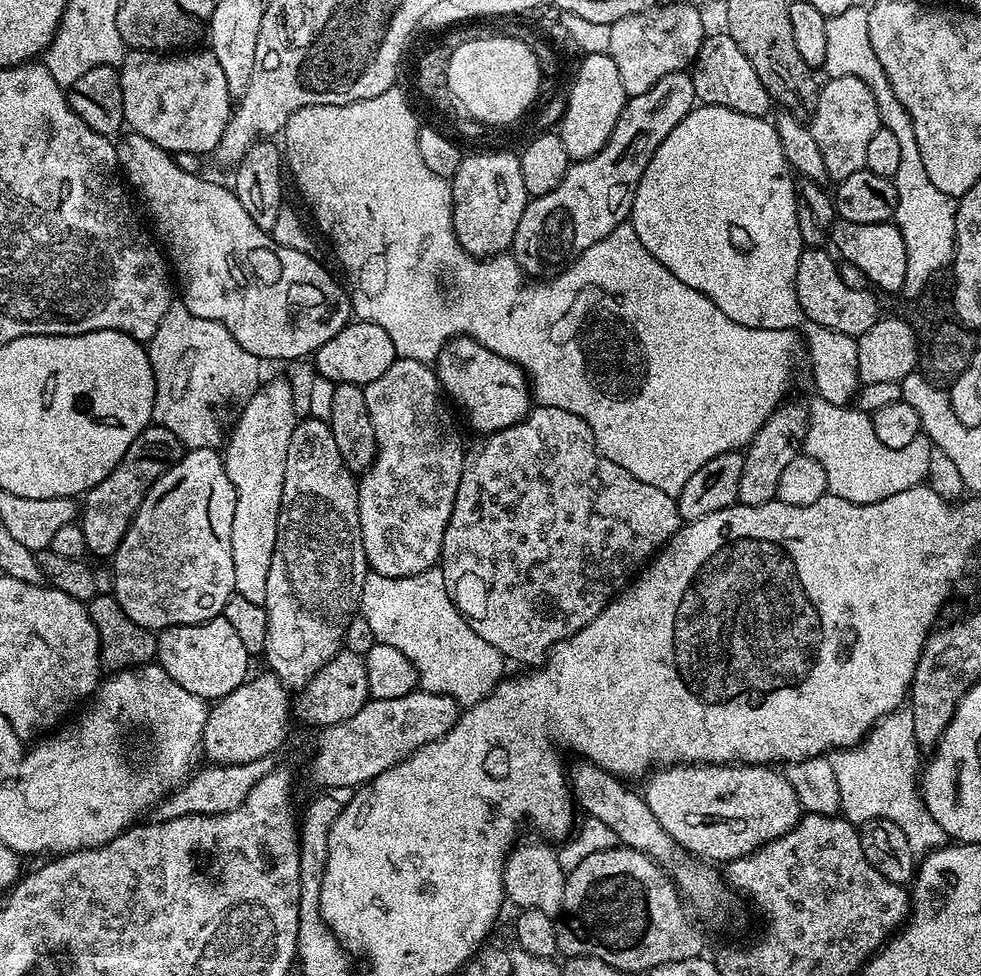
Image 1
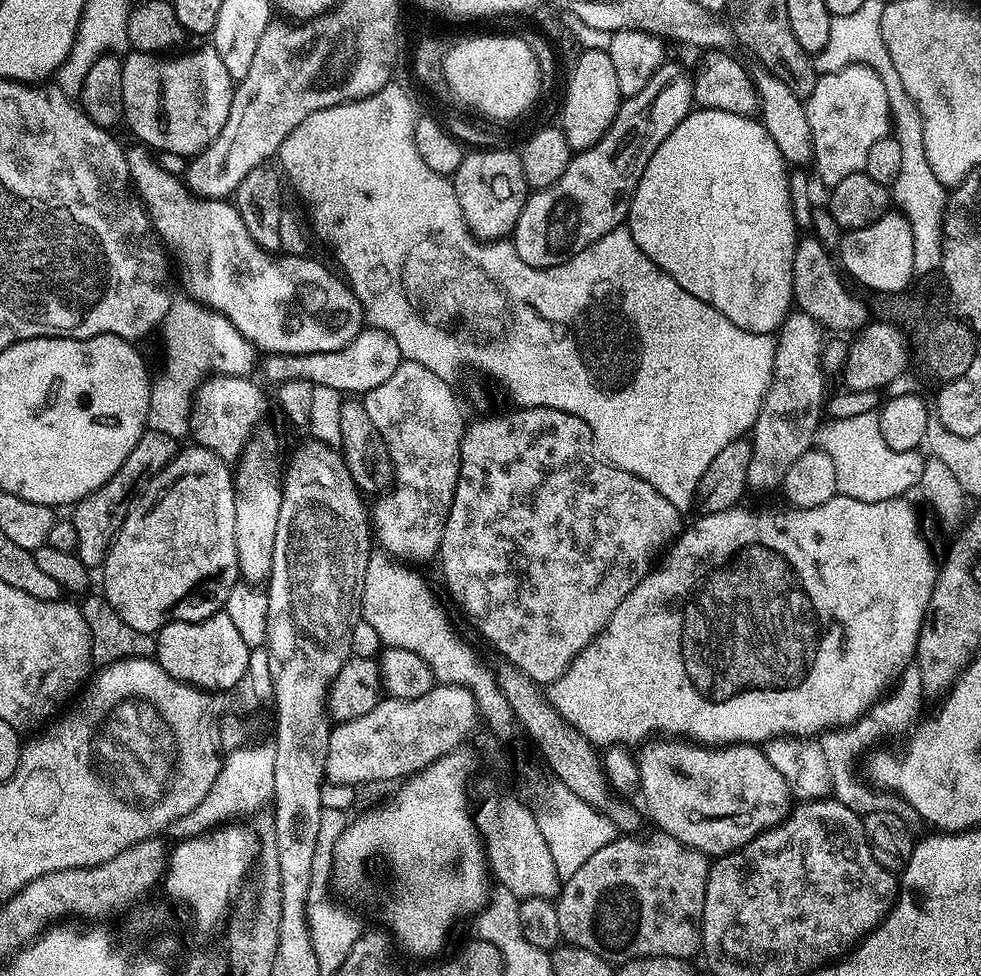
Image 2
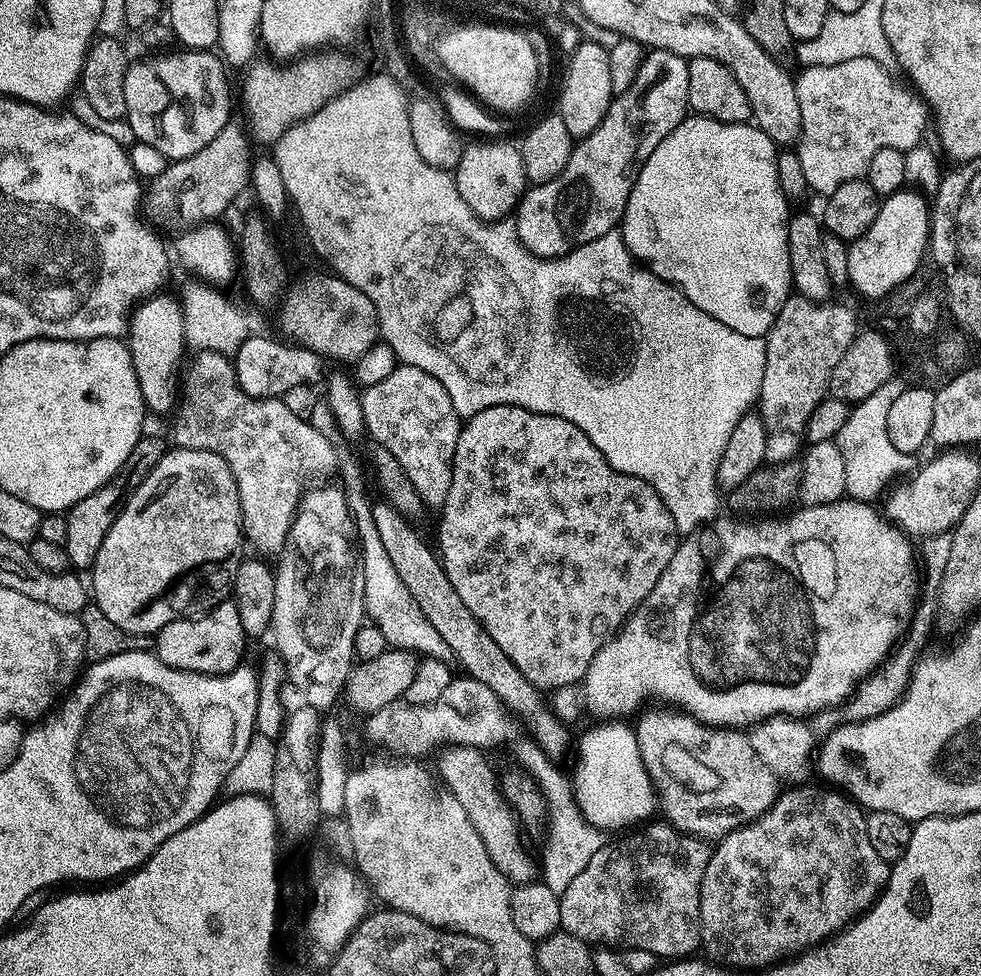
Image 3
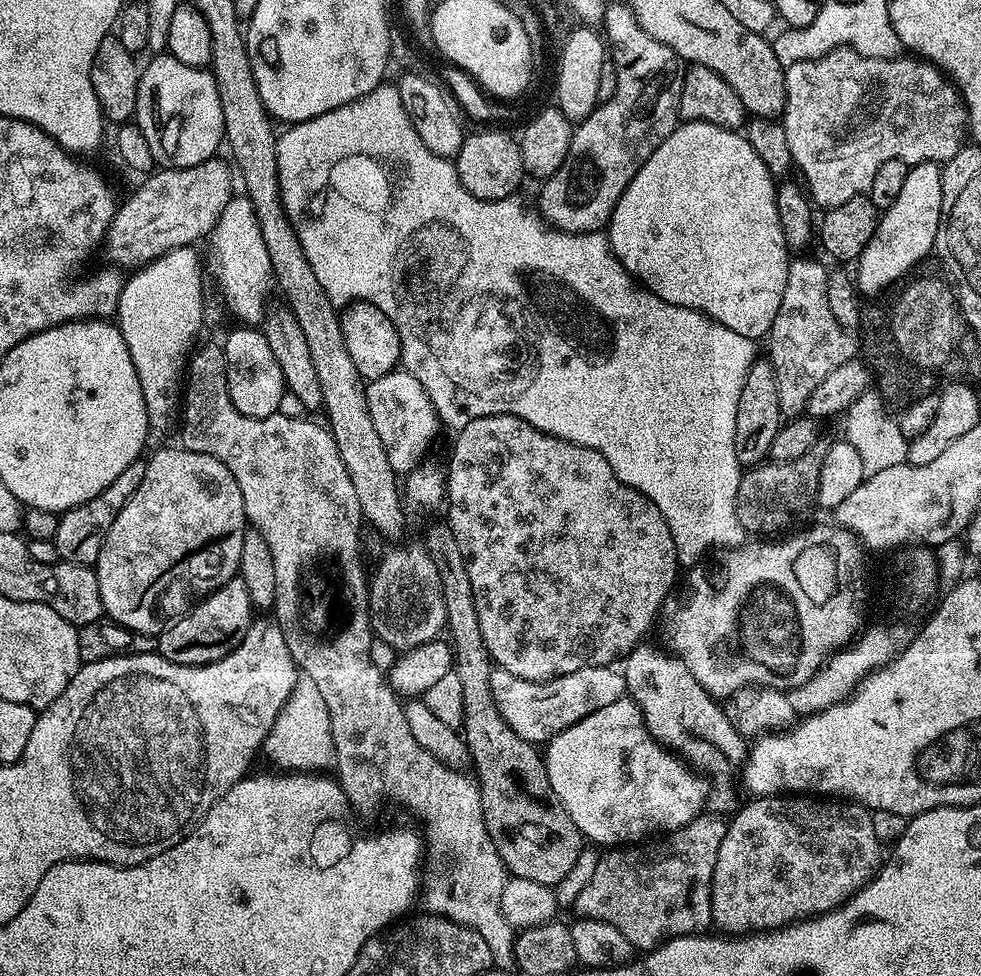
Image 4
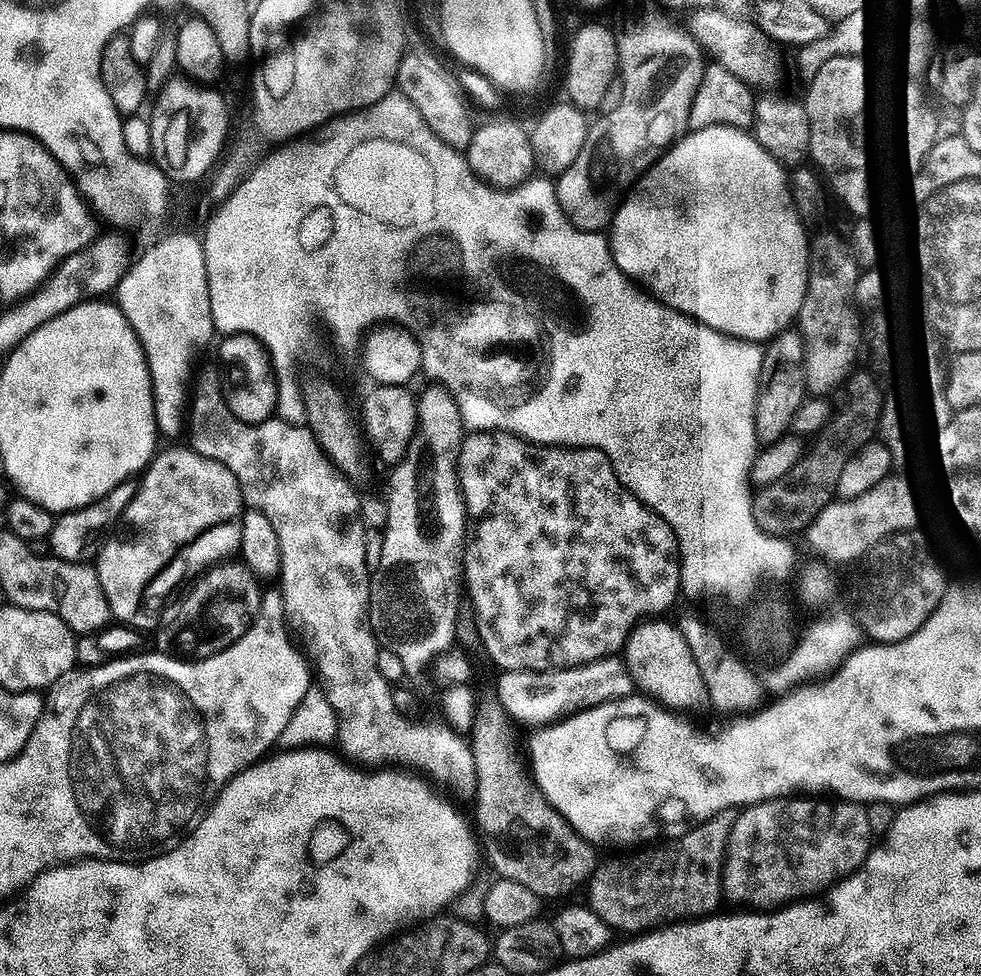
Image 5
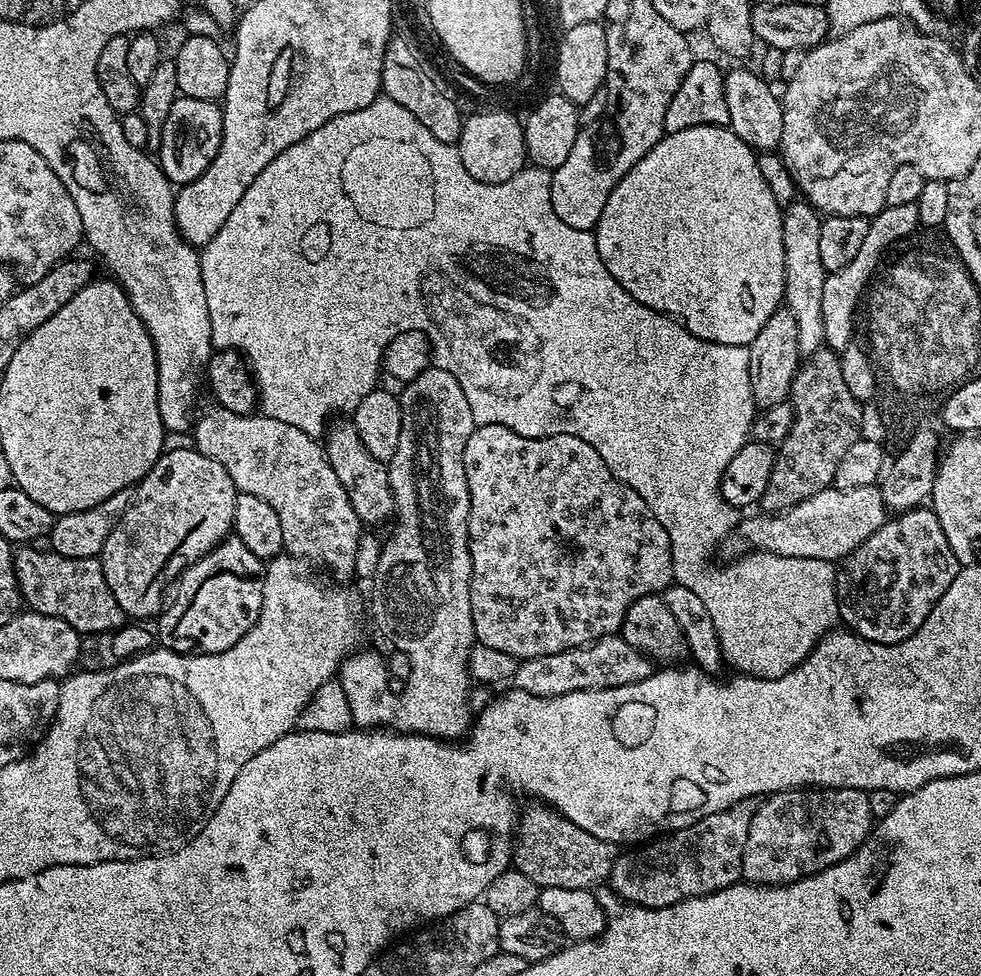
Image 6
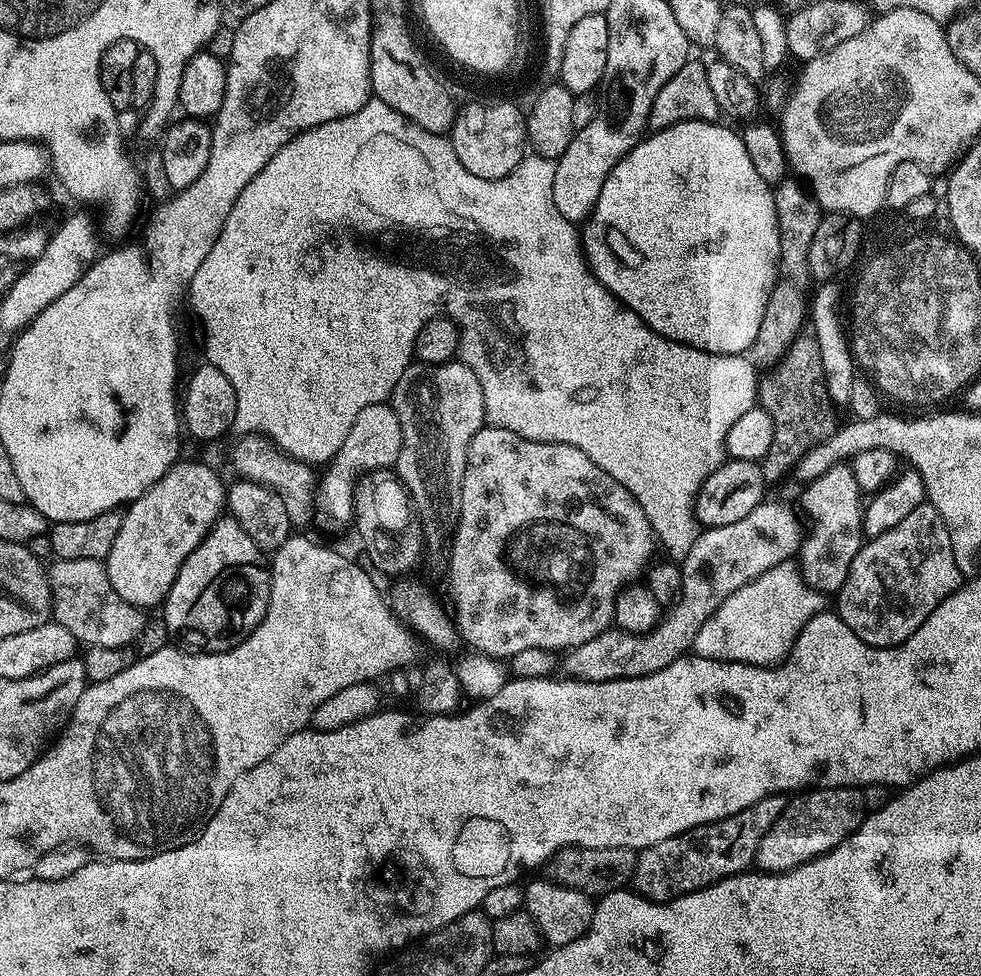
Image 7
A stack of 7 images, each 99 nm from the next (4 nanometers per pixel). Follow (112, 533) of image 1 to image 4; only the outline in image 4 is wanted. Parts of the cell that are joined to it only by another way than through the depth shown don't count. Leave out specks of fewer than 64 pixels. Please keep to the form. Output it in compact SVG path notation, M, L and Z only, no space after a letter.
M143 459L130 462L130 466L126 466L126 470L122 470L122 474L118 474L118 478L114 478L114 482L110 482L110 486L106 486L106 490L102 490L102 494L68 509L60 516L55 542L63 563L95 565L100 547L104 544L110 526L114 526L118 514L122 514L122 506L126 506L126 502L130 502L134 490L138 490L138 486L142 486L142 478L145 474L146 463Z

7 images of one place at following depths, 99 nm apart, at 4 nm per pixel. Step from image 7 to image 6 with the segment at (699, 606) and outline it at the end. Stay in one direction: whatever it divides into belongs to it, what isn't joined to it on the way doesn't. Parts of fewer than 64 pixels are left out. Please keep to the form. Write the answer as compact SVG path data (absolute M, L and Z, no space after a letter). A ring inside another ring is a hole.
M871 484L858 486L854 490L831 486L783 512L757 515L750 517L745 524L743 521L738 528L741 538L748 540L749 549L779 556L840 562L858 546L862 546L862 542L866 542L874 530L882 527L890 513L882 502L879 487ZM603 636L592 644L571 648L558 654L546 654L542 658L521 660L516 665L515 687L535 696L561 696L582 690L602 690L614 686L630 686L651 676L654 664L649 657L638 651L623 636Z

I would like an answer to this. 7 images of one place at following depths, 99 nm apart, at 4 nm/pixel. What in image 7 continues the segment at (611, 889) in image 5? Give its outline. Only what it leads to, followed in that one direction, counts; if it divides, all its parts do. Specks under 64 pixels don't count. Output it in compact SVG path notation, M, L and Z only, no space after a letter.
M784 794L764 796L754 802L754 806L746 806L746 810L738 814L730 814L709 824L699 824L654 846L639 849L631 887L647 900L664 904L667 900L717 884L727 876L738 876L741 872L749 871L766 830L774 826L788 802L789 797Z

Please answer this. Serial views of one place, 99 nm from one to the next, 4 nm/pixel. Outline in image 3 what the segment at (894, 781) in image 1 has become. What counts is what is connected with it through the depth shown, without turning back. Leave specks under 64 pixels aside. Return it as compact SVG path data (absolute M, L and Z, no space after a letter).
M944 533L938 536L928 536L921 541L920 564L922 567L922 583L920 586L920 597L916 607L913 609L912 618L909 621L903 638L897 646L889 653L887 659L879 665L870 675L861 680L854 689L852 696L846 698L838 705L824 708L813 713L809 717L811 732L818 738L828 736L836 727L846 723L856 723L877 717L878 714L885 713L901 699L908 688L909 678L915 668L915 663L923 653L922 649L937 620L942 614L942 600L939 598L941 592L942 578L945 576L947 563L950 559L953 536L951 533Z

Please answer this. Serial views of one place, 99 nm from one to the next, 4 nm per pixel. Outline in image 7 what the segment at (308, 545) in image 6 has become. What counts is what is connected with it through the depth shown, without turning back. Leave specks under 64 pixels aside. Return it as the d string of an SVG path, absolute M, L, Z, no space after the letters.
M246 434L232 448L232 464L236 467L237 477L253 480L270 490L274 490L282 498L282 506L286 506L286 514L293 525L300 526L312 516L312 507L318 500L318 476L313 465L294 458L284 452L276 443L261 434Z

